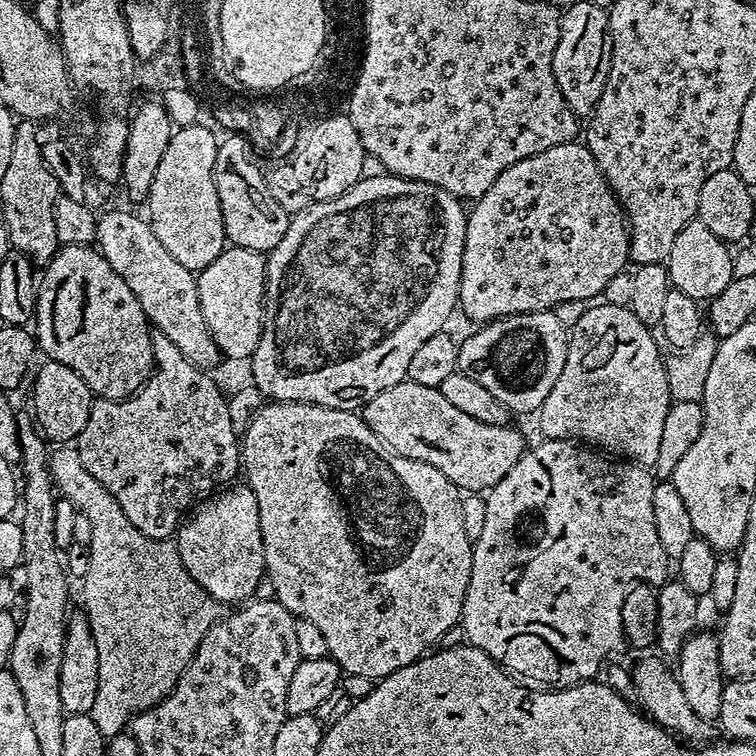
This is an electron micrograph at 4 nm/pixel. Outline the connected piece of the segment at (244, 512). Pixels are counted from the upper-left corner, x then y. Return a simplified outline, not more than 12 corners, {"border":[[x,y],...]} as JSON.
{"border":[[225,487],[174,537],[190,578],[224,606],[266,576],[258,498]]}

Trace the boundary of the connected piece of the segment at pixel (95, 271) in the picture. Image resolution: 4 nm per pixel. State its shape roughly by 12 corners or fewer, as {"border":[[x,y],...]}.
{"border":[[92,246],[43,265],[34,335],[93,397],[152,375],[138,298]]}

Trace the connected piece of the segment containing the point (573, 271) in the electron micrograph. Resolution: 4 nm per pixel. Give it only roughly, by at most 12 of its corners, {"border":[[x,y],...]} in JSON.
{"border":[[580,142],[471,205],[458,308],[476,326],[595,301],[630,260]]}

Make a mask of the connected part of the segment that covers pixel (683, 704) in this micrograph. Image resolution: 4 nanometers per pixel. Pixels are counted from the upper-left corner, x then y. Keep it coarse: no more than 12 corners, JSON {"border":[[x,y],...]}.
{"border":[[648,655],[632,668],[643,715],[689,746],[717,725],[690,710],[673,665]]}

